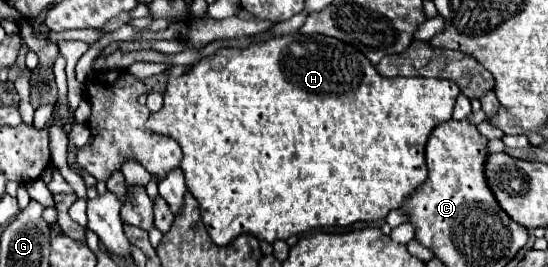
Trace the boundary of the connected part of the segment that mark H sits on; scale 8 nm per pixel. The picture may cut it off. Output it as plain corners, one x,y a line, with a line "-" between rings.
284,35
270,37
268,41
254,43
246,49
222,47
214,55
204,57
194,65
190,73
180,77
170,77
168,87
164,91
164,107
158,113
152,113
146,127
154,133
168,135
182,147
184,159
180,163
186,185
192,195
200,203
202,221
216,245
228,245
240,233
252,233
258,239
268,243
276,239
288,239
292,235
306,233
314,227
326,225
352,225
356,221
378,221
386,219
388,211
398,209
402,199
412,193
418,185
424,183
428,169
424,161
424,147
432,129
452,117
454,101
460,95
460,87
456,81
448,79
428,79
428,77
382,77
376,67
368,61
366,55
356,51
352,45
328,35

